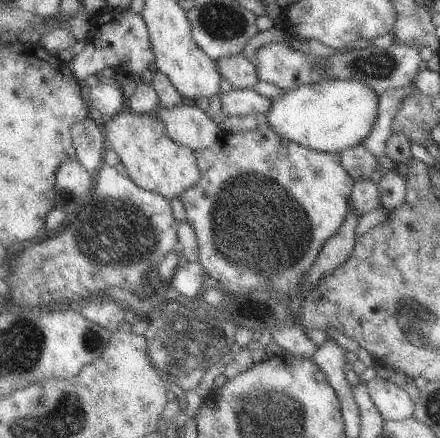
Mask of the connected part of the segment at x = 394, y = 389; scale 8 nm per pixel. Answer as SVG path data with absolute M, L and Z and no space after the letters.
M374 375L366 383L372 402L385 421L403 421L415 413L415 404L408 392L398 385Z

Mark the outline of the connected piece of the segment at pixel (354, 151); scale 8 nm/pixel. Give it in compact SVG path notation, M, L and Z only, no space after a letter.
M362 143L343 150L341 159L343 167L355 181L377 177L378 158Z

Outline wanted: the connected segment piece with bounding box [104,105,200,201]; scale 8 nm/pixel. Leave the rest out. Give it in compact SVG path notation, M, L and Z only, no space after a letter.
M126 105L104 125L107 146L118 154L128 176L144 190L158 193L171 201L199 181L200 169L195 151L174 142L167 135L165 124L155 114L133 113Z

